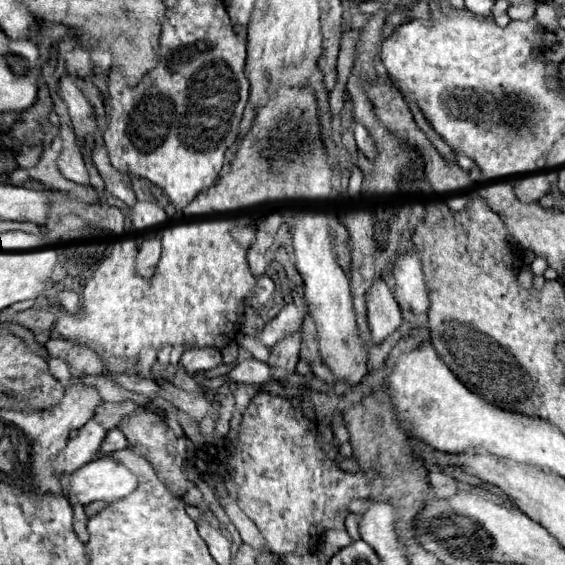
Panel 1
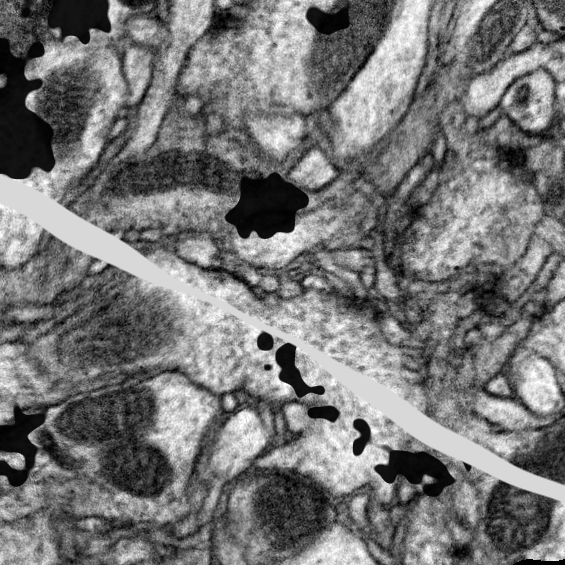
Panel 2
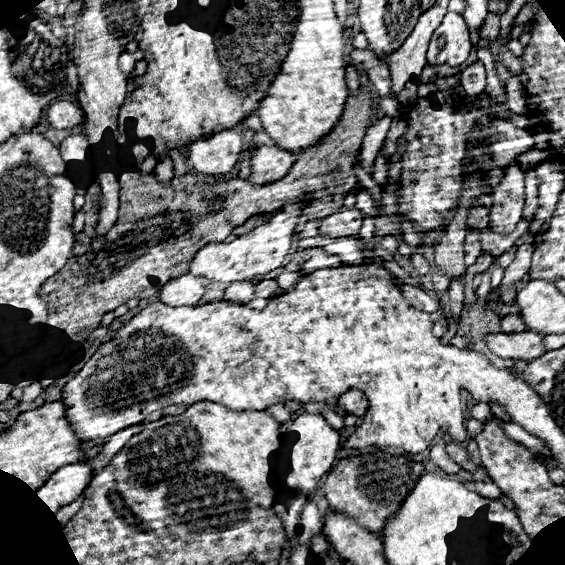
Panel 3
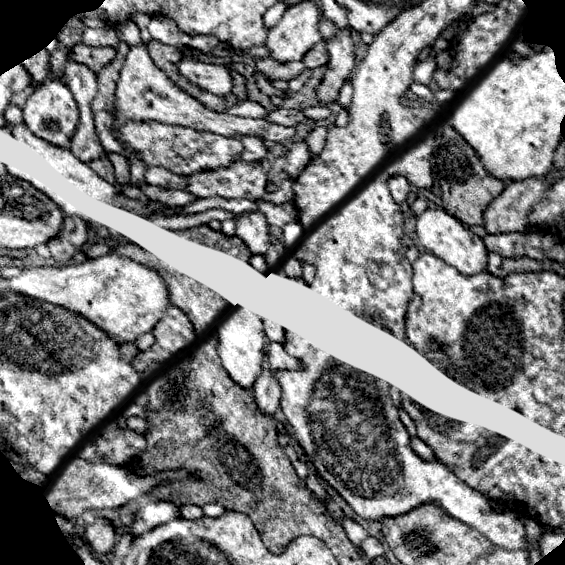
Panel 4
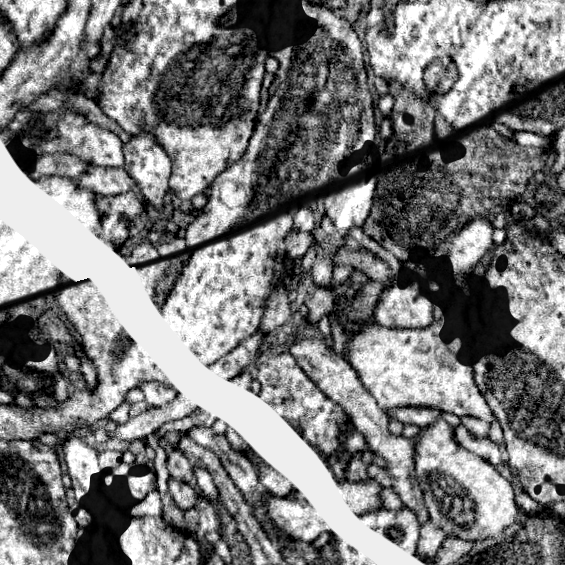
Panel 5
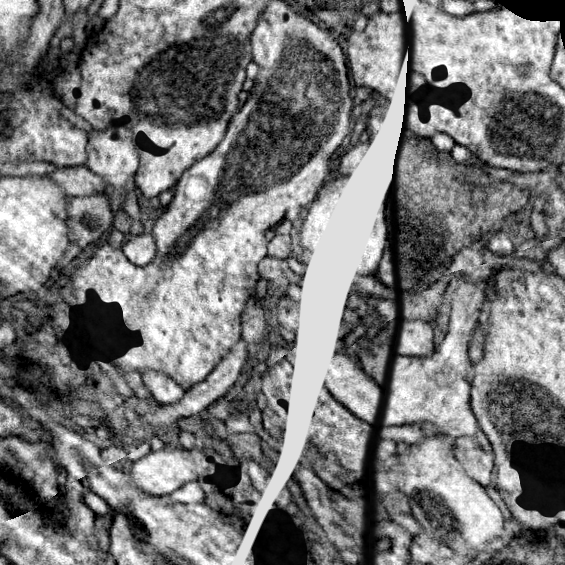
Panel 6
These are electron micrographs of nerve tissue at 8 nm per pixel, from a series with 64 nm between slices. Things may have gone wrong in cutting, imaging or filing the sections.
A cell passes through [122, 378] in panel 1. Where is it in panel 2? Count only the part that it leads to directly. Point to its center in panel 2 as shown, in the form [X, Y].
[439, 364]

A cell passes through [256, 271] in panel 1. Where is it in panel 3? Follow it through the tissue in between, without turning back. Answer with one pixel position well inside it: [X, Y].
[288, 279]

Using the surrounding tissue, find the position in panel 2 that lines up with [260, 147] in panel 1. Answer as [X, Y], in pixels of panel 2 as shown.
[130, 353]

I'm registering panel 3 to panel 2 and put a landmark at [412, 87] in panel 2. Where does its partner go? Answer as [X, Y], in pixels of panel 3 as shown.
[343, 77]

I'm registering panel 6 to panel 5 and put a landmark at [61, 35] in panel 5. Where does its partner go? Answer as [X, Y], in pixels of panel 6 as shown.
[30, 34]

